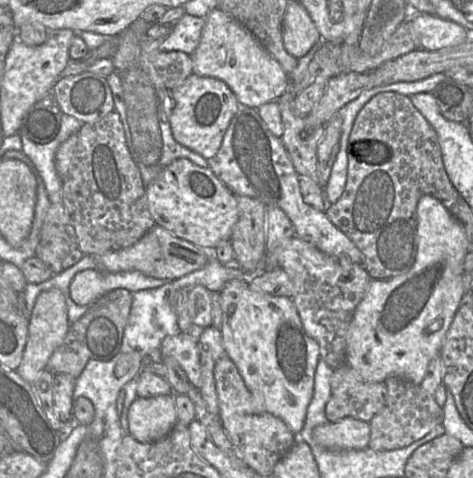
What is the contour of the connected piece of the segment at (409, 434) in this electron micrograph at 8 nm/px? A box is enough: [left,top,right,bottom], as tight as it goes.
[368,377,443,451]

